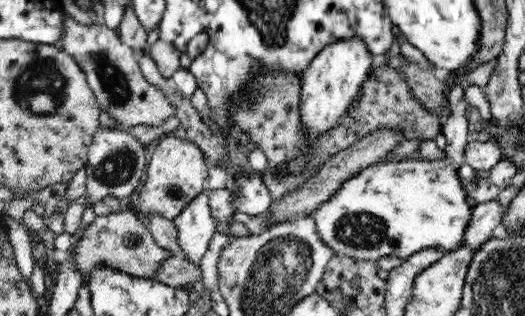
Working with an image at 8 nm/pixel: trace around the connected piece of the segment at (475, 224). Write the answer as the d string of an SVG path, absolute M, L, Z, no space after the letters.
M496 199L478 203L472 210L462 246L466 245L476 251L489 239L494 238L494 230L502 224L501 218L505 210L506 208L502 207Z

